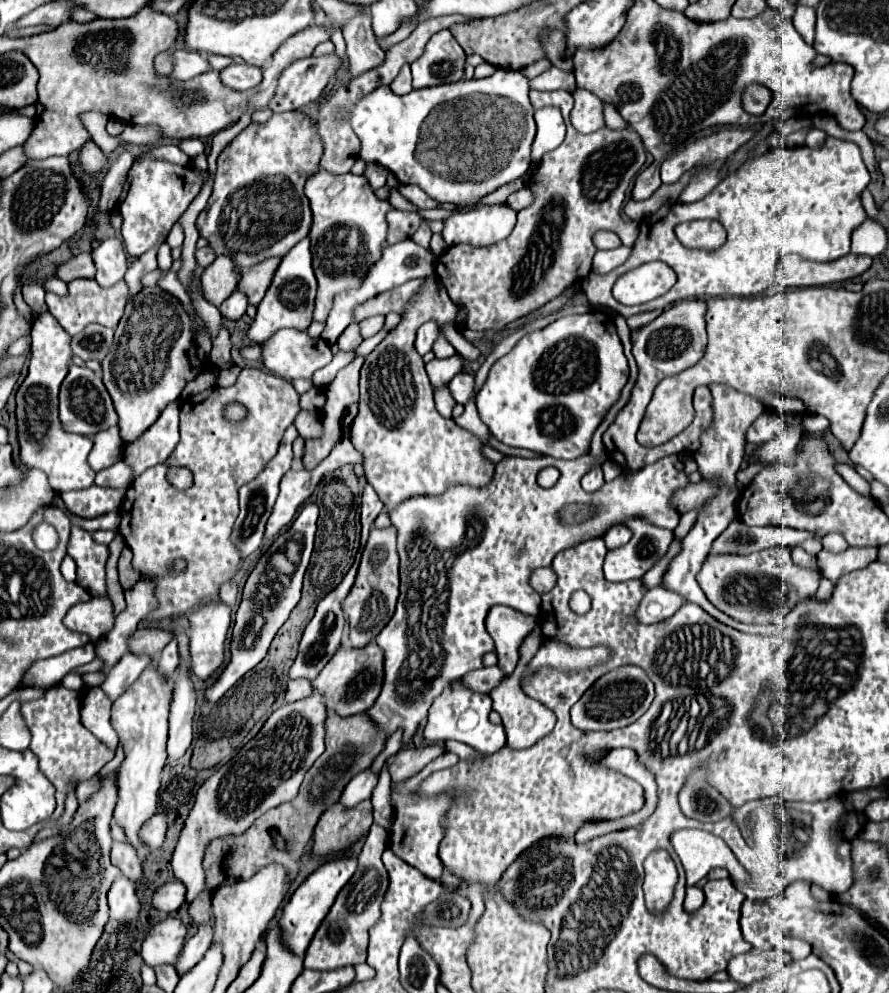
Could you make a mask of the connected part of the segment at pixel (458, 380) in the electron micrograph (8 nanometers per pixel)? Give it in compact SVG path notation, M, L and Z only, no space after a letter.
M459 372L459 374L449 382L451 394L453 394L455 402L459 402L459 404L465 404L465 402L473 396L473 386L475 386L473 374L463 374L463 372Z

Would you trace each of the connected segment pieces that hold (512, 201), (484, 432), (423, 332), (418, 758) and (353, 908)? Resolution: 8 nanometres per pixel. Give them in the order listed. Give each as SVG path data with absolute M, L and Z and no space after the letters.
M523 188L523 190L515 192L515 194L511 194L509 200L507 200L507 204L509 204L511 208L515 208L515 210L527 208L531 202L533 202L533 192L531 192L529 188Z
M471 398L467 404L465 404L465 412L455 420L459 426L463 426L465 430L469 432L475 432L479 434L479 438L483 440L483 444L487 444L487 436L489 436L489 428L481 422L479 414L477 414L477 408L475 408L475 398Z
M425 322L425 324L419 328L419 332L417 332L417 340L415 340L417 352L419 352L421 356L427 354L427 352L433 348L433 344L435 344L437 338L439 338L439 324L437 324L437 322Z
M427 744L423 748L403 748L387 758L389 774L391 774L393 782L405 780L405 778L417 774L425 764L429 764L443 752L445 752L445 748L441 744Z
M373 824L365 844L363 844L363 850L359 854L357 872L351 876L351 880L339 892L335 904L331 906L329 914L321 922L319 930L315 932L315 936L307 948L305 968L335 970L335 968L343 968L347 964L359 964L359 962L367 960L367 942L369 942L367 930L369 930L369 926L373 926L377 922L377 916L381 916L379 904L381 904L381 898L385 896L385 890L389 884L387 870L381 862L381 854L385 848L387 848L387 832L381 826Z

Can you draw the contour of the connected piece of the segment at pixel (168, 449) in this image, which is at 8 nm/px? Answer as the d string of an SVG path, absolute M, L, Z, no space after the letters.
M171 402L157 422L123 452L123 459L133 466L135 476L143 470L165 462L179 442L179 402Z

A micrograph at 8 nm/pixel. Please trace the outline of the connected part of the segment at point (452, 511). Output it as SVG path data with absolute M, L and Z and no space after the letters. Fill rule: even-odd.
M587 454L581 460L557 460L549 456L517 458L505 456L495 464L495 474L487 486L473 488L467 484L453 484L439 496L411 496L405 502L389 510L389 520L397 528L397 552L401 558L401 596L395 616L377 636L377 644L383 650L385 678L377 702L367 710L367 716L385 730L387 738L401 728L403 736L411 736L411 726L419 726L415 720L423 720L435 696L445 686L453 684L471 670L483 668L483 656L493 652L493 640L485 630L485 616L491 606L507 604L529 616L537 616L541 608L541 596L531 590L529 576L535 568L551 566L557 552L577 546L579 542L605 536L613 526L625 524L627 518L641 518L653 526L675 530L679 524L677 512L669 506L669 498L677 488L689 484L685 472L679 472L675 464L679 456L665 456L655 464L645 466L637 474L625 478L619 476L613 482L605 482L597 492L589 494L581 488L579 480L585 470L593 466L593 458ZM555 466L561 476L553 488L541 488L537 484L537 472ZM569 502L595 504L597 512L577 525L561 524L557 510Z

